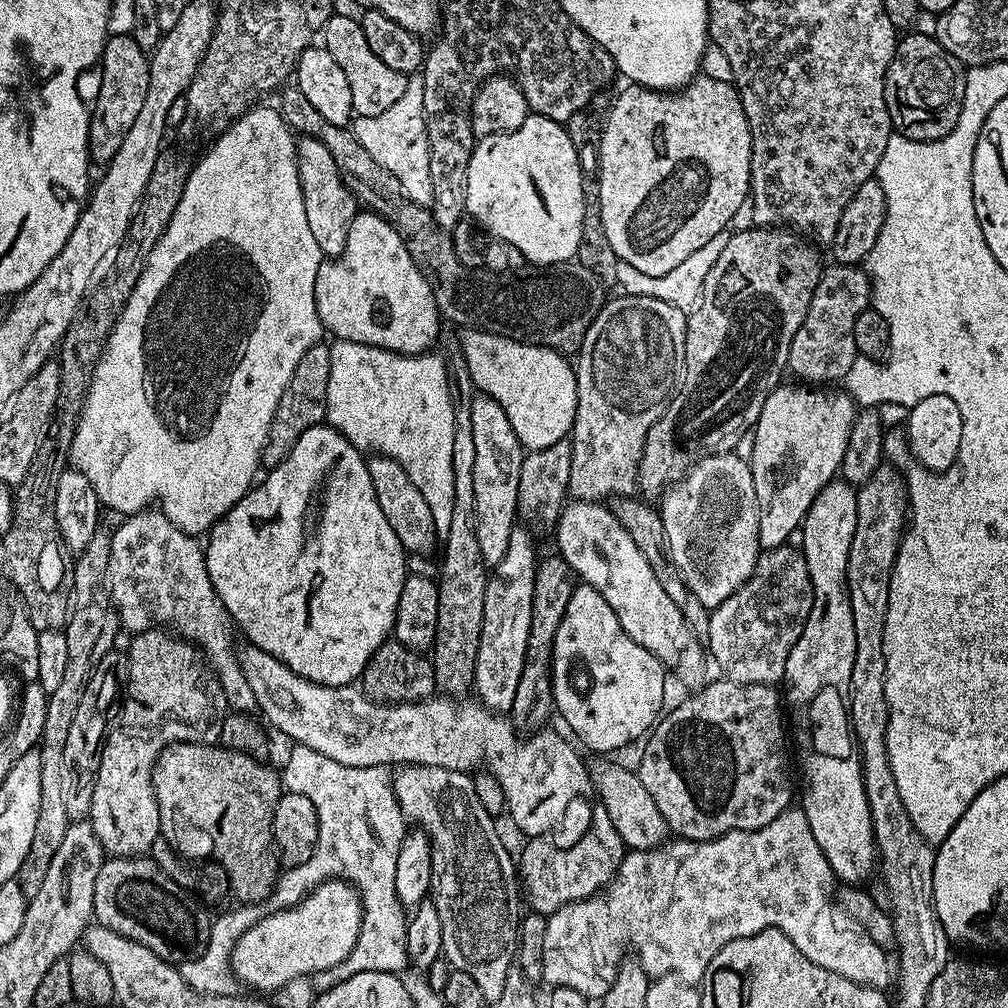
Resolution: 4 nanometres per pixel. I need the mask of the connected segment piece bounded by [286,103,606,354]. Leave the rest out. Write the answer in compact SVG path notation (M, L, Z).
M297 104L290 105L286 111L289 125L296 130L301 128L301 133L322 141L326 150L330 150L334 156L341 173L347 177L348 189L357 201L367 211L379 214L400 235L410 258L428 279L437 313L445 321L453 320L461 324L464 330L479 328L481 332L521 340L524 344L541 344L556 352L579 352L586 330L606 302L604 280L594 269L569 262L525 266L513 272L483 272L458 263L452 252L451 235L437 226L425 205L415 204L404 193L402 186L398 186L398 178L394 178L390 170L382 170L382 166L378 166L378 162L374 162L374 158L362 150L351 130L334 126L307 107Z

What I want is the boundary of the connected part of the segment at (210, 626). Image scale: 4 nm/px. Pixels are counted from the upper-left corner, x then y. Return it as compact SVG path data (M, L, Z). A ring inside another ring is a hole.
M136 510L121 520L124 521L116 532L111 533L106 585L121 625L133 634L146 632L153 626L167 626L175 635L195 644L215 672L229 709L255 713L254 690L250 690L250 682L242 674L236 658L237 647L232 644L234 624L210 582L201 541L174 526L159 510Z

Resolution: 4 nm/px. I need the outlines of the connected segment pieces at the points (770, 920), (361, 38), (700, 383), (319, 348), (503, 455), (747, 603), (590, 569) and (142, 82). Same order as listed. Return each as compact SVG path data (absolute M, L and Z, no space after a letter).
M788 807L782 814L778 814L778 818L774 818L774 822L770 822L758 830L727 832L713 840L681 840L676 838L673 841L673 844L665 842L658 848L642 850L641 852L625 851L620 869L616 871L616 877L613 878L606 890L601 890L596 895L588 896L584 900L572 900L548 917L546 939L542 945L542 974L545 985L570 986L570 990L578 990L578 994L583 996L603 998L606 990L610 990L610 986L614 982L616 969L620 967L621 960L625 959L627 952L624 951L628 947L632 947L636 951L633 952L635 959L640 961L649 978L674 975L682 978L690 985L695 985L706 974L706 966L710 962L710 958L714 958L714 954L718 954L718 950L722 950L722 946L726 946L724 940L727 940L728 943L734 942L732 936L736 939L746 938L744 932L751 932L754 935L767 928L781 928L786 934L786 938L790 938L790 942L794 942L794 946L798 946L798 950L802 950L802 954L806 954L806 958L810 958L810 962L814 962L814 966L822 966L822 970L842 974L842 978L850 978L850 982L861 984L867 988L884 990L887 989L888 983L890 983L889 985L893 983L894 968L893 965L892 968L888 965L889 953L882 946L878 946L878 942L874 942L874 938L870 938L870 934L866 934L866 930L862 930L862 926L858 926L858 922L854 922L852 918L846 915L834 899L834 888L832 892L834 877L826 862L826 854L822 854L822 846L818 846L813 832L810 831L810 822L806 822L806 814L799 807Z
M333 14L322 29L322 47L342 66L342 74L346 74L346 82L350 84L352 110L356 116L373 116L382 114L386 106L394 106L398 98L402 98L402 90L406 90L408 76L398 70L390 70L386 62L374 55L374 50L366 42L366 34L362 34L359 19L351 20L348 16Z
M753 226L747 228L744 232L733 231L729 235L726 250L722 250L722 254L718 254L718 262L714 262L714 266L710 269L710 274L706 274L706 282L702 282L702 294L698 298L698 302L693 306L692 311L687 313L688 325L686 326L686 342L684 343L684 373L681 376L679 388L673 396L670 406L664 411L662 418L650 428L646 438L646 446L643 447L636 486L638 490L640 488L645 492L645 494L643 493L645 497L659 497L666 488L679 481L693 464L696 464L702 458L733 451L742 434L755 427L757 418L761 416L762 406L765 405L766 398L781 383L780 375L785 375L788 367L790 343L793 342L794 335L798 334L798 326L802 326L802 318L806 318L806 310L810 310L812 291L820 281L822 263L820 264L820 256L815 250L817 251L807 239L801 238L795 231L789 230L784 226L775 228Z
M321 342L310 346L306 354L294 366L294 374L290 382L286 382L286 390L282 390L282 398L278 402L278 410L272 419L272 425L268 431L268 441L264 443L264 455L262 464L265 469L271 470L278 467L294 450L294 442L306 434L316 424L325 423L328 415L326 406L326 386L330 382L330 347L327 343Z
M483 394L472 397L470 431L474 434L474 534L478 534L478 550L485 565L494 566L502 562L506 542L518 524L518 478L526 449L518 442L510 418L506 418L506 408Z
M781 546L761 551L752 571L752 576L726 602L708 613L708 634L706 648L716 659L727 679L739 684L779 685L784 679L786 658L790 658L790 650L794 642L802 634L802 626L806 626L806 618L810 618L812 605L812 583L810 570L806 566L803 551L796 546Z
M586 500L565 503L554 532L559 556L583 583L606 598L626 635L634 638L638 646L650 650L665 669L676 668L682 679L694 679L704 664L704 656L706 660L705 645L686 622L682 610L670 602L670 594L662 590L662 582L650 570L650 562L642 558L642 550L634 546L634 538L626 534L611 507Z
M109 35L100 50L98 69L100 68L100 89L96 92L96 101L91 101L88 118L88 159L93 165L107 165L114 154L118 154L118 146L122 146L122 138L130 130L138 110L142 110L142 102L146 98L146 86L150 86L150 56L134 42L132 35Z

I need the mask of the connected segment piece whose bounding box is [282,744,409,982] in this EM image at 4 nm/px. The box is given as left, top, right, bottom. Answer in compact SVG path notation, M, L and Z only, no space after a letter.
M301 744L295 745L291 749L293 752L289 754L288 761L285 762L284 768L282 767L282 784L285 789L294 794L306 794L306 798L310 798L310 802L314 802L314 810L318 814L318 842L314 846L314 854L310 854L310 858L306 858L306 862L302 862L302 866L297 868L287 869L286 876L288 880L288 900L289 905L299 902L300 897L307 896L313 888L316 887L318 882L325 880L346 880L355 888L358 895L360 895L360 905L362 906L361 926L360 933L356 945L350 954L338 966L334 966L329 972L326 973L329 981L335 982L343 980L346 976L353 976L356 972L394 972L397 974L403 973L405 966L409 963L407 952L407 928L408 920L406 919L406 909L400 900L396 897L394 890L394 866L398 866L398 850L400 843L406 831L406 821L400 813L400 807L396 801L396 795L392 789L392 781L394 779L393 773L388 768L359 768L358 766L342 766L342 762L334 762L334 758L326 758L326 754L318 754L318 750L310 750L310 746L302 746Z

